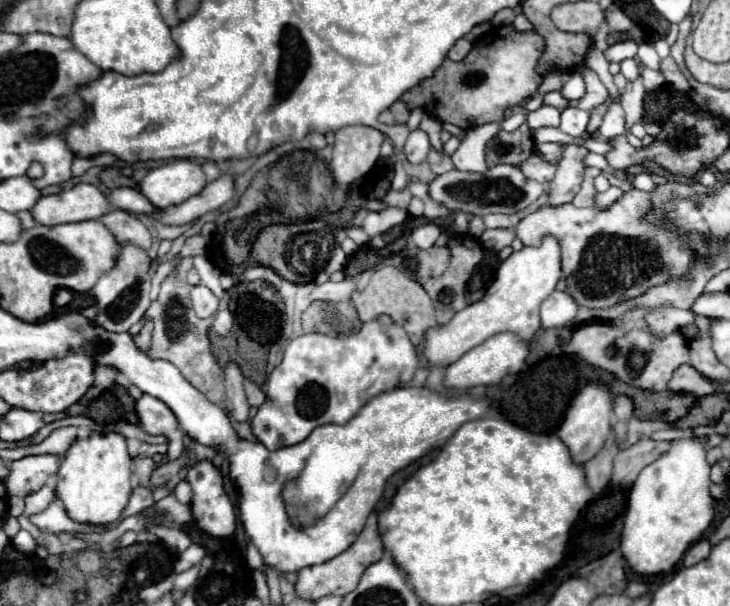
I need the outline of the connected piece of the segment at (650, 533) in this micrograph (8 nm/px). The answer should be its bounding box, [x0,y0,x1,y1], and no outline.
[620,436,714,576]

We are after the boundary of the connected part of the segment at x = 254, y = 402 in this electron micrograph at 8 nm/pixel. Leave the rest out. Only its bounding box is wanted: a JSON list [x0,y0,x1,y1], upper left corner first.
[244,380,266,406]

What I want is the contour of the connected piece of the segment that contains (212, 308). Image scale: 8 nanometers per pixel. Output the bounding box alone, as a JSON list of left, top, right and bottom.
[190,284,218,318]

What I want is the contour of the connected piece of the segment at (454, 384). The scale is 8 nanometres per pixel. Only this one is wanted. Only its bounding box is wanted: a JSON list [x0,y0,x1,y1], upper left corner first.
[444,332,530,390]

